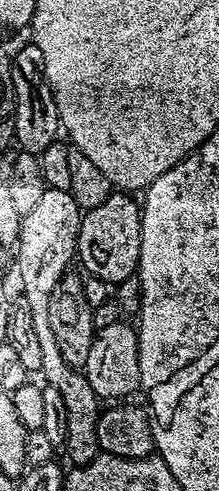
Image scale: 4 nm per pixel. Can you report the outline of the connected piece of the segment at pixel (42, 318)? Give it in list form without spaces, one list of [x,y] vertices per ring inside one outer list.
[[[47,188],[44,197],[33,206],[32,212],[22,215],[22,227],[16,245],[18,278],[22,281],[22,294],[26,297],[24,306],[30,311],[36,344],[40,344],[40,374],[41,377],[46,377],[45,385],[56,388],[56,392],[60,392],[64,399],[64,409],[68,412],[64,453],[71,458],[74,466],[87,466],[94,458],[99,457],[96,424],[100,413],[100,399],[92,384],[88,384],[85,373],[71,367],[60,354],[56,339],[52,336],[51,325],[48,324],[48,304],[52,290],[71,267],[70,261],[75,261],[82,215],[83,211],[79,210],[69,190]]]

